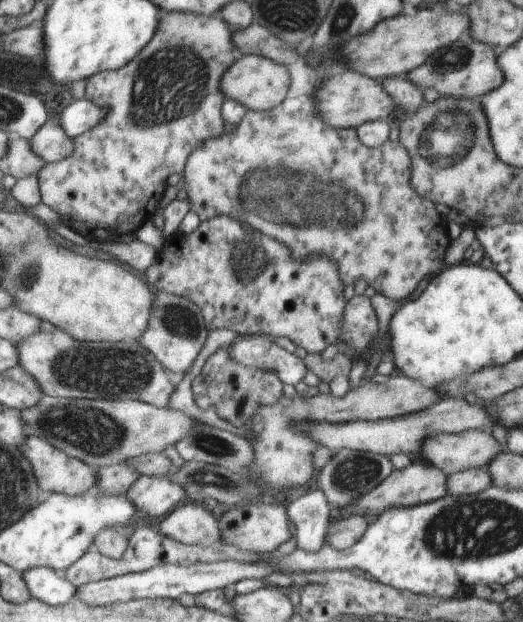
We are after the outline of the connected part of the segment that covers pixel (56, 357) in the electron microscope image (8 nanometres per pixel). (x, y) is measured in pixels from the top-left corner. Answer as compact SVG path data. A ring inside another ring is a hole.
M56 329L53 332L38 330L36 334L20 340L18 347L18 368L26 370L38 382L44 396L72 399L124 399L142 401L157 407L166 407L176 387L176 376L167 372L160 364L159 359L151 351L140 346L137 341L86 342L72 338L71 334Z

